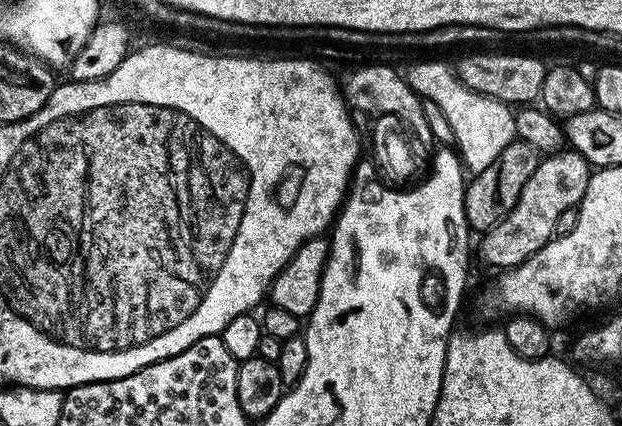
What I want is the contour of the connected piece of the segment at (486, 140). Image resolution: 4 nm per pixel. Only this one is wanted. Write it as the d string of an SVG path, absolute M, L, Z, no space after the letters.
M419 61L411 70L406 70L405 76L411 90L419 94L420 98L437 103L437 107L443 112L451 128L454 148L464 166L472 174L485 171L485 167L489 167L489 163L493 163L493 159L497 159L497 155L501 155L501 151L505 151L505 147L509 147L509 143L516 140L515 113L512 106L465 87L465 83L461 83L458 72L452 66L450 69L443 61Z

